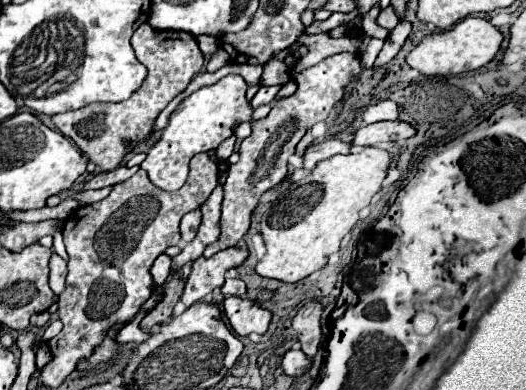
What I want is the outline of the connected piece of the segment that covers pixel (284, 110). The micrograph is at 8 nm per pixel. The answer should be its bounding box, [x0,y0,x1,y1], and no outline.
[203,53,361,257]

